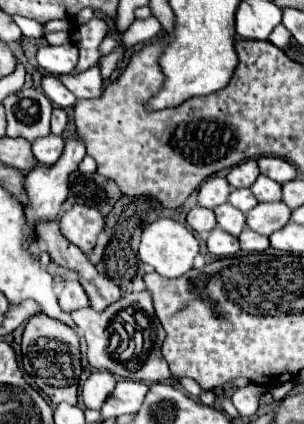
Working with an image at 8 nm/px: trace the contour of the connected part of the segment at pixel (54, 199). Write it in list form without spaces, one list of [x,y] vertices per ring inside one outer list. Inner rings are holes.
[[[73,133],[71,137],[65,137],[63,153],[55,165],[51,165],[51,167],[37,165],[35,169],[31,169],[27,173],[25,189],[29,195],[29,207],[25,207],[25,217],[31,225],[35,225],[41,219],[57,219],[59,207],[67,199],[67,193],[69,193],[69,175],[77,169],[77,165],[81,163],[83,157],[85,157],[85,143],[77,133]]]

